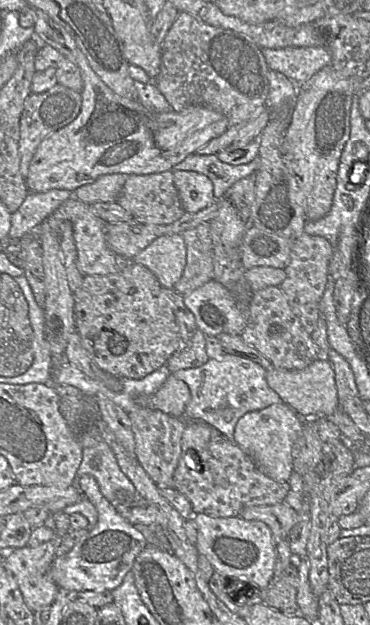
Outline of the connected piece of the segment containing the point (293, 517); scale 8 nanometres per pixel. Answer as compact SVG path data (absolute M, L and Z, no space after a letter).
M285 503L275 505L250 506L239 515L245 520L262 521L272 531L275 544L288 539L292 528L299 522L299 513Z

